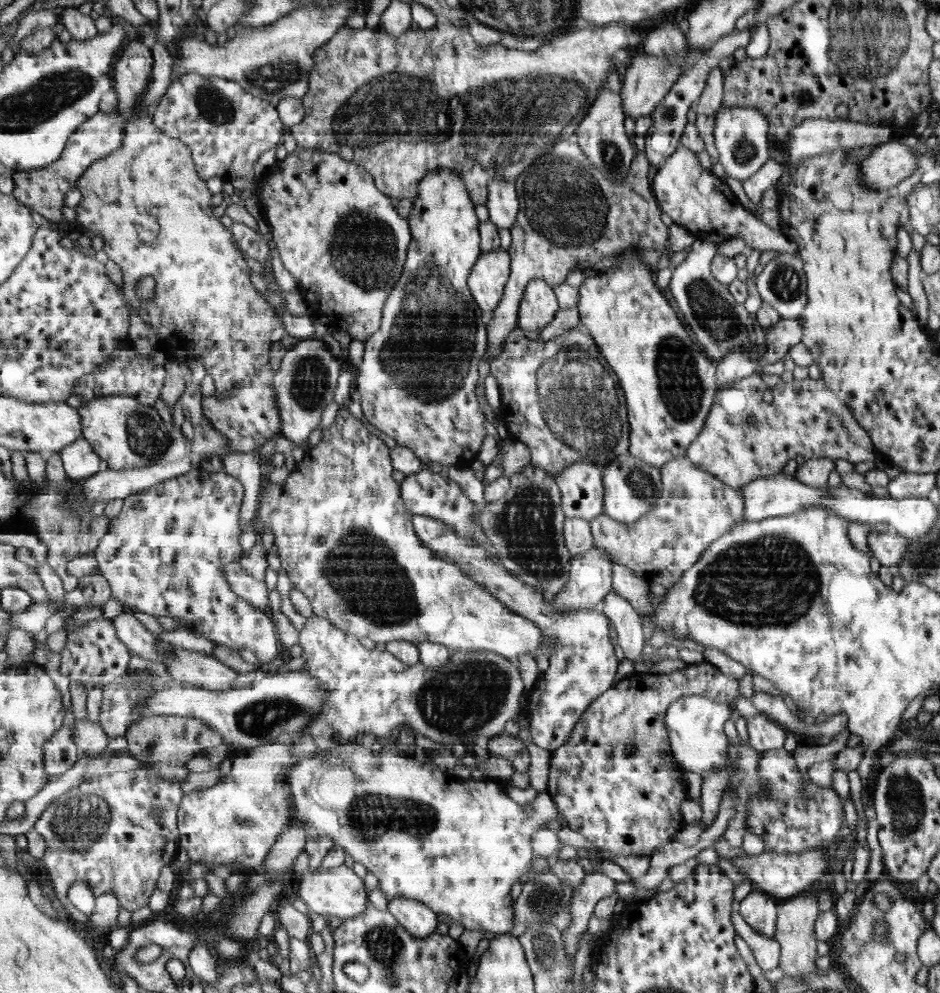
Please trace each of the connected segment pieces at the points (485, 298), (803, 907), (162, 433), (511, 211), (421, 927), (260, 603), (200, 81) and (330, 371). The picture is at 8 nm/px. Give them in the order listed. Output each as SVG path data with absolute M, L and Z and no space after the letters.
M509 250L499 252L483 252L481 260L475 264L469 276L469 288L473 292L473 300L477 306L489 316L503 302L509 278L511 278L513 256Z
M809 890L803 894L797 894L793 898L783 900L779 912L777 912L777 936L773 940L781 946L781 958L779 968L785 972L785 976L807 976L813 972L813 958L815 958L815 924L817 924L817 894L811 894Z
M107 396L97 398L87 404L81 404L77 410L81 416L81 426L85 438L93 444L95 452L103 458L105 468L111 470L127 470L127 468L143 468L153 466L161 458L167 456L171 448L171 434L167 434L165 422L157 414L153 406L141 404L131 396Z
M495 178L489 184L489 226L493 228L515 228L521 212L521 196L517 184L505 178Z
M393 898L387 904L387 910L397 916L397 920L413 934L413 936L431 936L437 930L437 912L423 902L409 898Z
M239 560L225 564L223 570L225 570L225 576L229 578L229 584L241 598L249 600L253 606L257 606L263 612L271 610L271 592L267 590L267 584L251 576Z
M187 74L177 82L173 82L151 116L167 136L181 140L183 144L193 148L197 172L201 174L203 180L223 178L231 182L235 178L251 178L257 160L267 150L277 150L277 146L281 146L285 134L289 132L289 128L281 120L281 112L269 100L259 100L257 96L249 94L239 82L229 82L221 78L203 78L199 74Z
M321 340L299 342L285 354L275 376L275 386L279 392L279 408L283 416L283 436L293 440L295 444L305 442L313 436L313 432L321 424L323 410L335 400L337 382L343 368L345 358L333 356L329 346Z

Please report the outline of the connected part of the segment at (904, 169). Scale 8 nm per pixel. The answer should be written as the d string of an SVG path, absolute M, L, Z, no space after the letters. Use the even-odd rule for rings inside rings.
M889 140L861 162L863 178L871 188L895 188L921 168L921 158L923 156L917 156L913 148L907 148L903 142Z

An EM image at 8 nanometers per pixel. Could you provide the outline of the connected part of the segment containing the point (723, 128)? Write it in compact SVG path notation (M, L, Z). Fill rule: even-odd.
M727 106L721 108L713 116L713 146L719 154L719 164L725 168L725 178L747 180L767 162L767 118L755 108L743 106Z

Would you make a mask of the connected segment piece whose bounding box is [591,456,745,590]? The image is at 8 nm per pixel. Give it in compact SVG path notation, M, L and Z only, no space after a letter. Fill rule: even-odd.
M687 456L669 460L661 468L663 492L659 500L633 524L623 524L609 514L591 520L595 548L605 552L617 566L627 566L635 576L647 582L657 582L671 590L681 576L701 560L703 552L711 548L715 540L729 532L733 526L745 520L745 498L741 490L735 490L715 478L713 474L697 468Z

